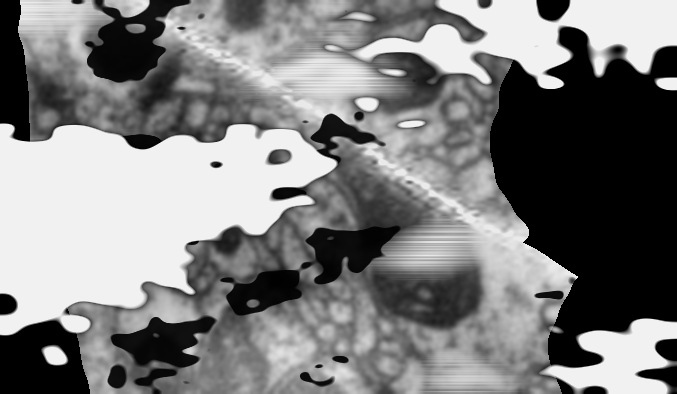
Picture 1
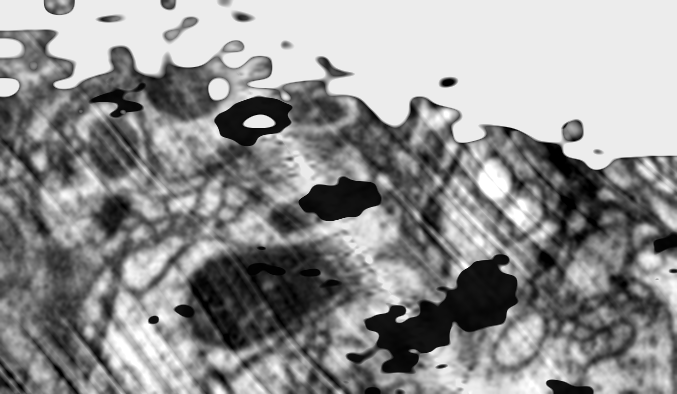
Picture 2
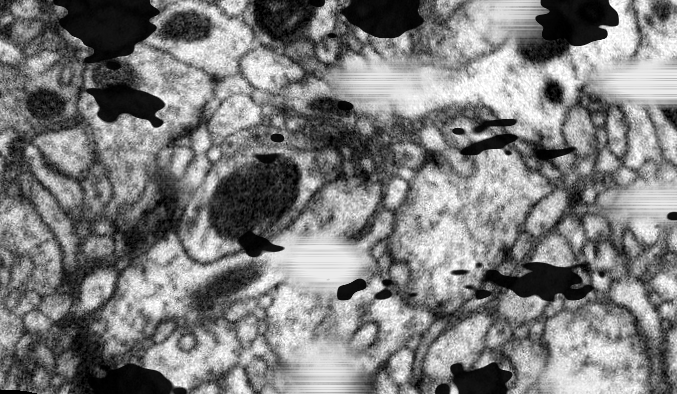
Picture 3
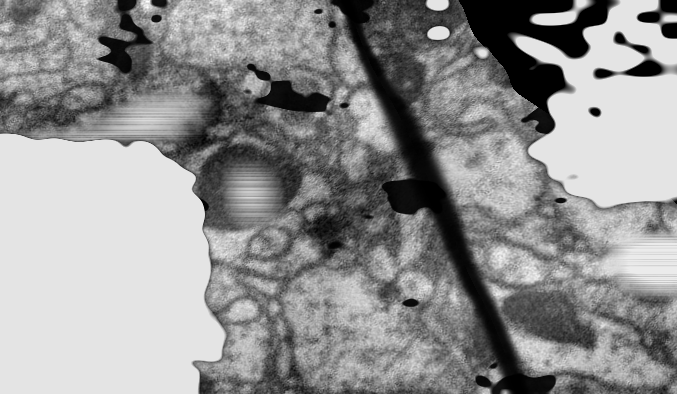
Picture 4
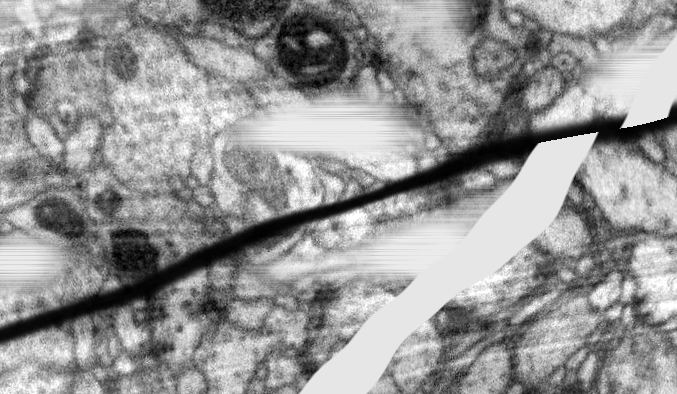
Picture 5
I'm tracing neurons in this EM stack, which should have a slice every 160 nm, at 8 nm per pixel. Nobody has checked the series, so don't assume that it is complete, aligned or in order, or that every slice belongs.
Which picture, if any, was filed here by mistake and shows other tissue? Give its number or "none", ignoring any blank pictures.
none

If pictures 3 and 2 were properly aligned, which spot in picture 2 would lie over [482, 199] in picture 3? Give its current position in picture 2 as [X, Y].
[512, 208]

